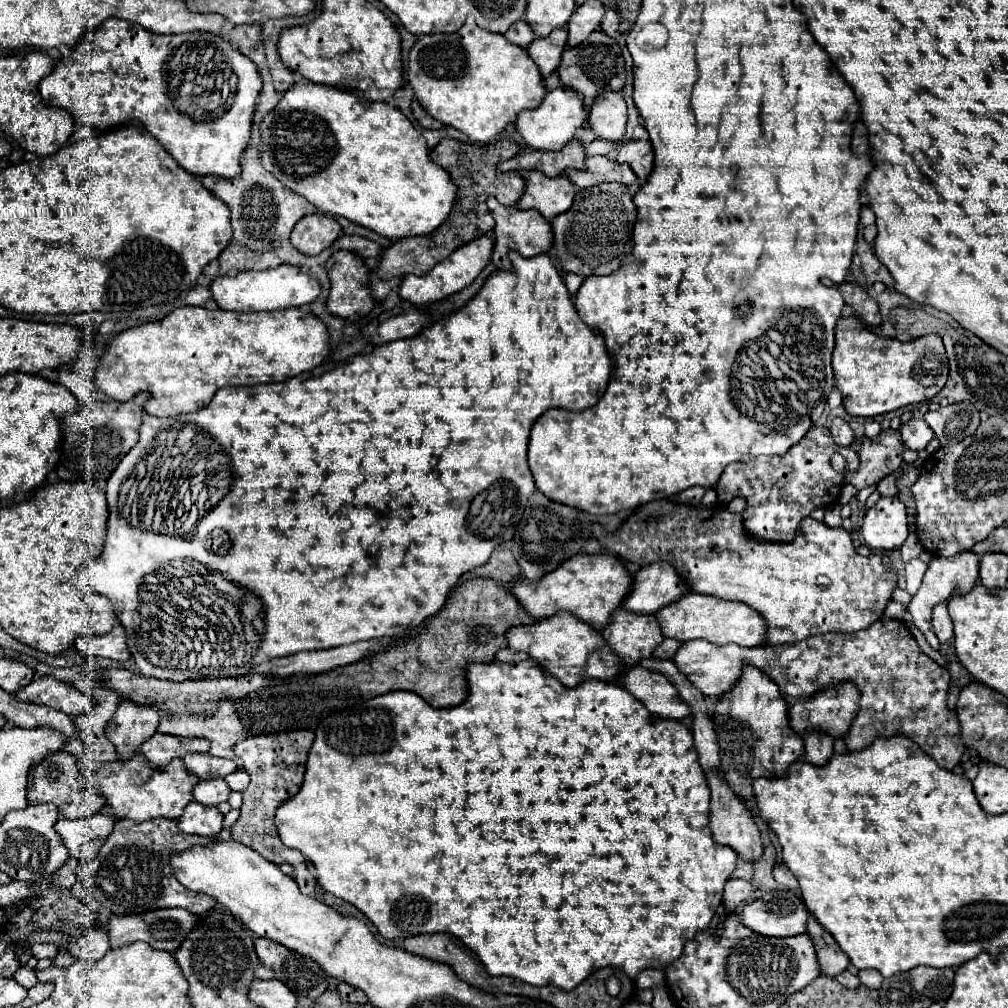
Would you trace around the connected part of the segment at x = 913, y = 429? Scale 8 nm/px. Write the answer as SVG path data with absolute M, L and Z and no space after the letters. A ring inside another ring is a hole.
M912 418L908 424L904 424L900 428L900 434L902 434L902 442L906 444L906 448L916 450L916 452L924 450L930 444L930 440L934 438L928 424L920 418Z

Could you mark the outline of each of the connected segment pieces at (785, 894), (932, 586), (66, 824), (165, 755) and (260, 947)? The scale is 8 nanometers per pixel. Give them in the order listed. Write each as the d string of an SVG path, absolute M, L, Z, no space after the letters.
M770 890L762 898L744 904L740 922L762 936L798 936L806 932L810 912L790 890Z
M964 550L964 554L956 554L956 556L948 556L948 558L934 556L934 558L930 560L928 570L926 570L924 580L922 580L922 586L920 586L920 590L912 596L912 602L908 604L908 612L910 612L912 618L914 618L914 620L912 620L914 626L924 632L926 642L928 642L934 650L938 650L940 644L938 644L936 636L934 636L932 630L930 630L932 608L934 608L936 604L940 604L940 602L946 602L956 588L958 588L962 594L966 594L968 590L972 590L972 586L974 586L976 580L978 580L978 568L980 568L980 556L974 554L972 550Z
M92 814L82 820L60 818L54 824L62 844L68 848L68 854L80 864L96 858L100 846L106 842L114 828L114 818L106 814Z
M156 732L140 746L140 752L154 766L166 766L172 758L184 758L188 752L208 752L210 742L204 738L176 738L172 734Z
M256 938L254 946L260 962L266 968L272 968L276 980L284 982L292 992L306 998L318 998L324 994L328 978L324 980L324 972L314 960L266 938Z

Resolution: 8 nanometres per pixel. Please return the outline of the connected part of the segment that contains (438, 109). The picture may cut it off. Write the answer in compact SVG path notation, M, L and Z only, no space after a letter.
M468 18L458 32L418 36L408 54L408 82L418 102L432 118L440 120L444 126L464 132L474 142L492 140L510 122L514 122L520 110L536 108L546 94L538 66L532 62L526 48L508 42L502 34L480 30L472 18Z

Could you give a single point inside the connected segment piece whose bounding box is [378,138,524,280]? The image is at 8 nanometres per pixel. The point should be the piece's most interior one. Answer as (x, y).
(472, 168)

